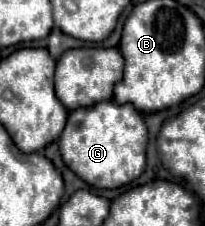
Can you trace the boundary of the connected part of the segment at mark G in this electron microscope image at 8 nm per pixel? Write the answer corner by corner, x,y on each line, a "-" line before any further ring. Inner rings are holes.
111,100
69,112
67,126
59,138
59,150
69,170
89,186
103,190
119,188
139,178
145,170
145,148
147,126
143,116
133,106

